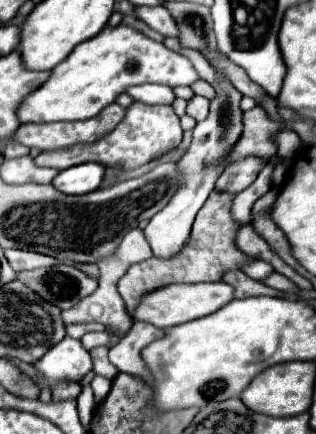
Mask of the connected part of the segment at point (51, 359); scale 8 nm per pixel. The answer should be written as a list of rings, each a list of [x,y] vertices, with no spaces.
[[[65,337],[61,343],[51,347],[39,361],[33,363],[33,369],[43,375],[47,389],[53,389],[57,381],[75,381],[79,383],[91,369],[91,355],[77,339]]]

